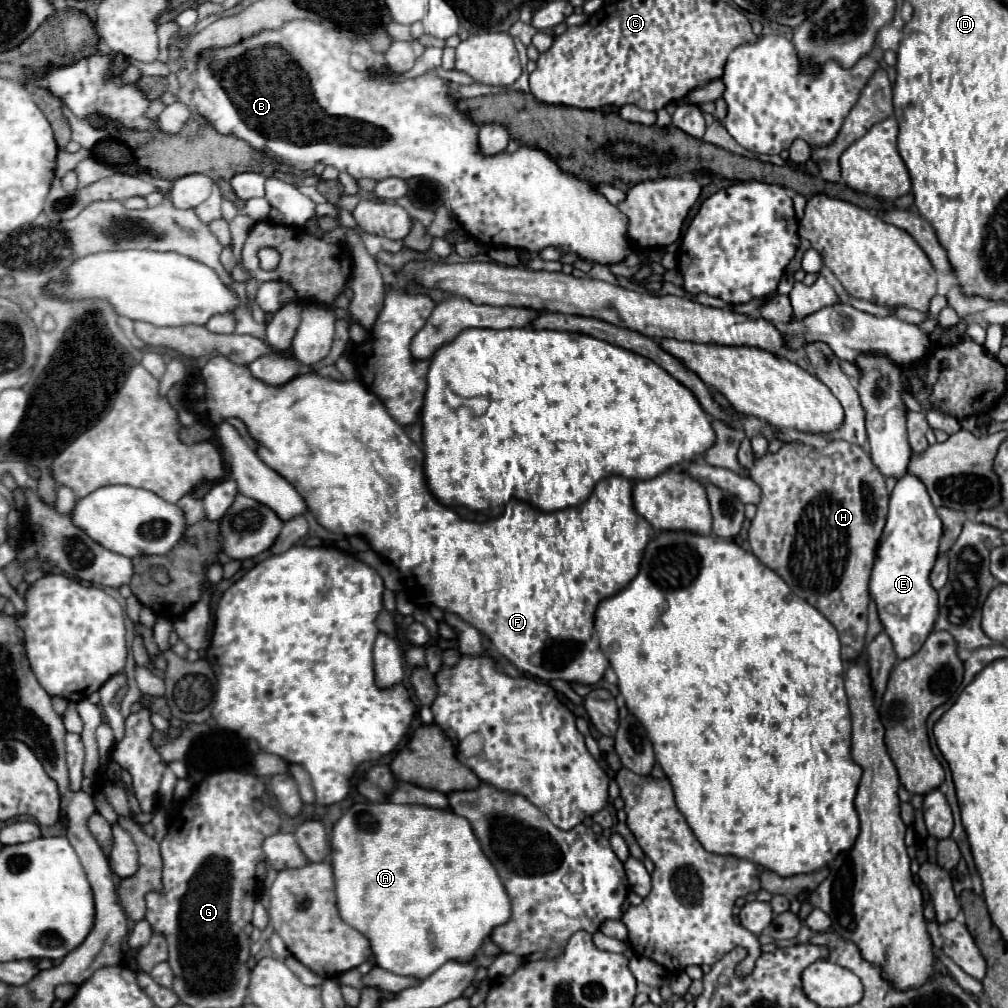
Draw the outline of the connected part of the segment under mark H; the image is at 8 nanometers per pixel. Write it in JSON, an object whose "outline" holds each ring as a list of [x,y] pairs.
{"outline":[[[746,437],[740,445],[738,461],[742,467],[750,469],[752,481],[762,489],[758,511],[748,531],[752,553],[762,565],[778,573],[798,597],[814,605],[836,627],[842,643],[842,659],[856,659],[864,649],[866,609],[870,601],[868,583],[888,513],[884,477],[862,447],[846,441],[830,441],[824,449],[796,441],[782,445],[778,453],[766,453],[756,461],[750,449],[750,439]]]}

